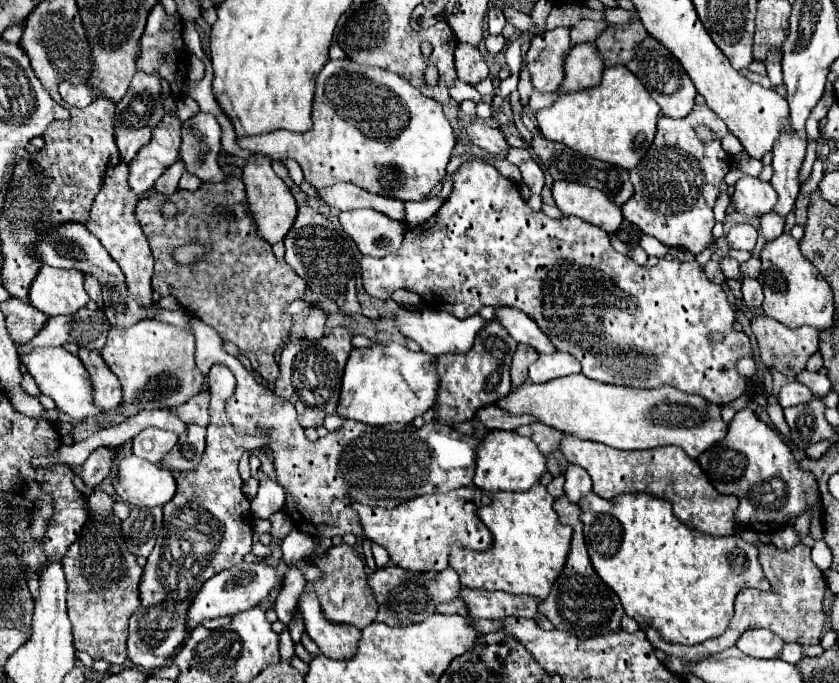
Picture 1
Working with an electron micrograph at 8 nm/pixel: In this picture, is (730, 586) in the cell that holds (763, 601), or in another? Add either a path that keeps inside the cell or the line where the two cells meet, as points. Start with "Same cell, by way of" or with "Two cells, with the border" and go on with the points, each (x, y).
Two cells, with the border (726, 628), (730, 625), (734, 615), (736, 596), (742, 590), (753, 588), (768, 591), (770, 589), (769, 580), (764, 574), (759, 556)

